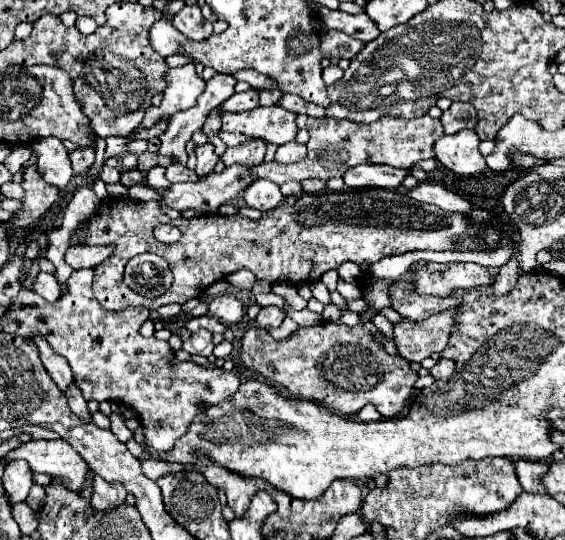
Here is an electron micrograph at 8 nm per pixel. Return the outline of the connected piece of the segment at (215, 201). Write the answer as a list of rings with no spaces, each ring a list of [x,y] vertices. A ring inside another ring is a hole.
[[[232,165],[222,173],[210,173],[196,183],[170,185],[166,191],[160,193],[160,197],[170,209],[198,209],[216,213],[224,203],[244,191],[252,181],[254,177],[250,177],[250,167]]]

